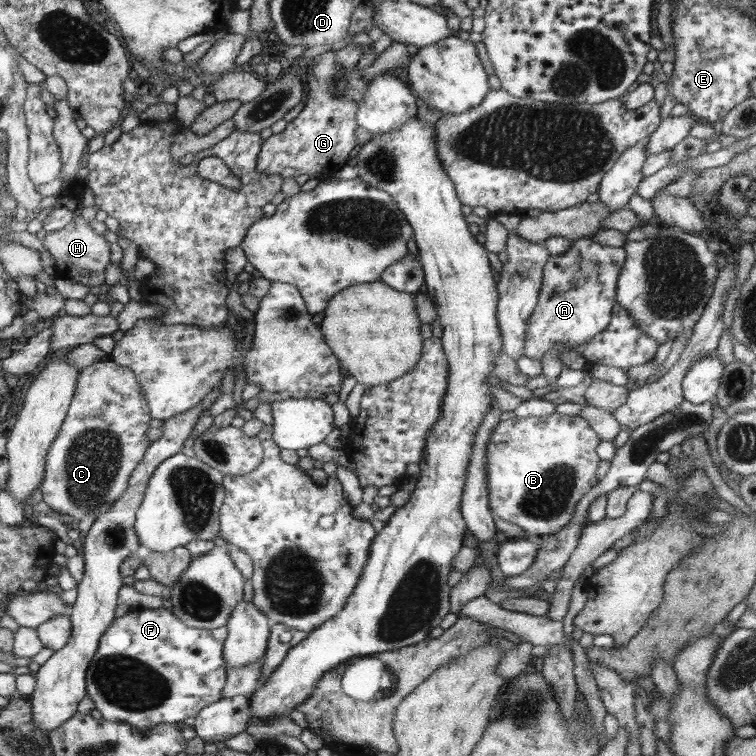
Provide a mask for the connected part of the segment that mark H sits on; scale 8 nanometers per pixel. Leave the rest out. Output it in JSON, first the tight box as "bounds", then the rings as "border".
{"bounds":[44,209,111,287],"border":[[[78,209],[62,230],[47,233],[44,245],[55,260],[56,278],[67,278],[76,284],[90,287],[104,284],[106,266],[111,263],[110,244],[81,217]]]}

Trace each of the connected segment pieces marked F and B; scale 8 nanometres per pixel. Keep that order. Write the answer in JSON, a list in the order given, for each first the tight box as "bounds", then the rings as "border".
[{"bounds":[87,606,227,731],"border":[[[164,606],[131,609],[122,617],[115,618],[102,637],[87,670],[87,696],[94,701],[95,709],[102,713],[104,720],[134,725],[146,731],[159,724],[176,725],[181,720],[195,717],[204,707],[222,699],[227,669],[223,642],[214,640],[210,631],[192,628]]]},{"bounds":[485,412,600,536],"border":[[[558,412],[546,417],[510,418],[500,421],[488,438],[485,448],[486,483],[488,501],[494,517],[518,524],[528,536],[551,535],[567,526],[575,516],[575,508],[592,488],[592,478],[600,464],[596,456],[596,446],[600,436],[586,418],[567,416]]]}]

